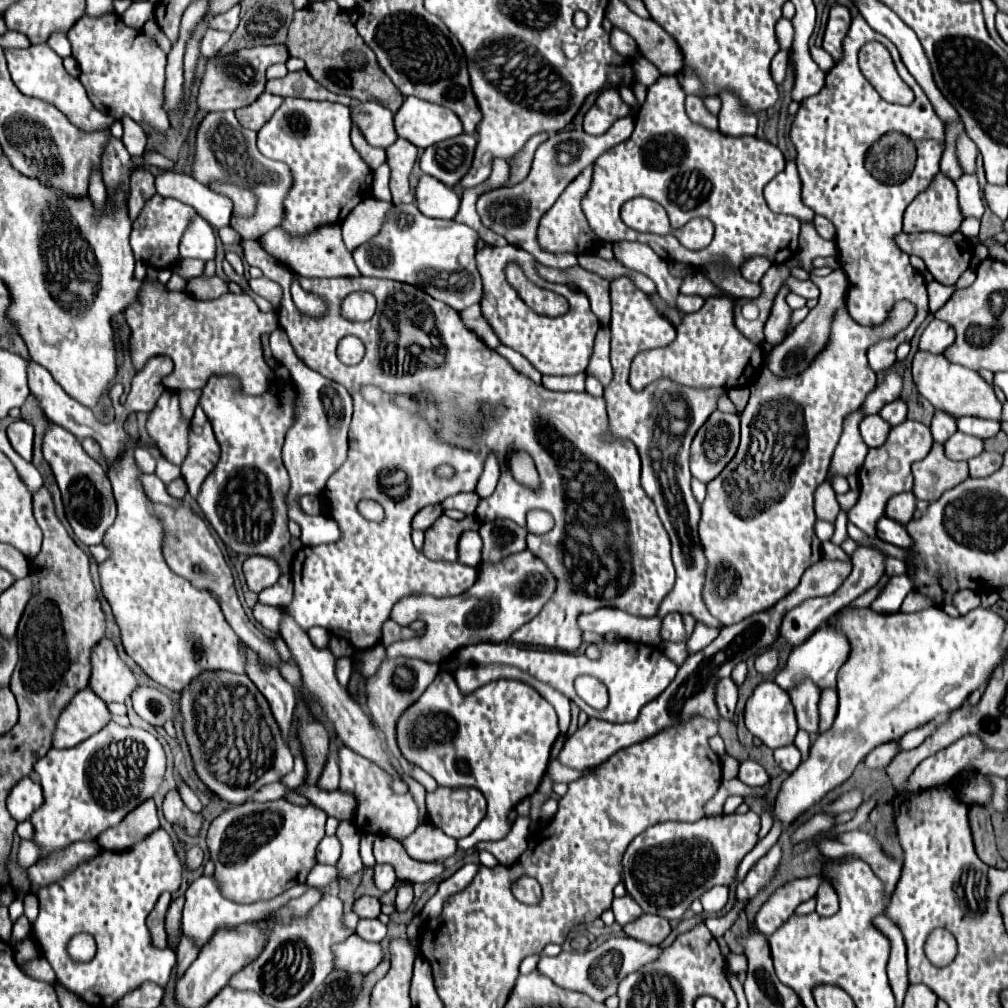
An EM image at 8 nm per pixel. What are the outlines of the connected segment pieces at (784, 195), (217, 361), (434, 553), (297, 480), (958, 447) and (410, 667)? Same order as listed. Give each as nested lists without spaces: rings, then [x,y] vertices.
[[[794,159],[786,161],[782,173],[778,173],[766,187],[764,197],[768,207],[774,213],[790,213],[796,215],[800,221],[812,221],[814,211],[810,211],[800,197],[800,177],[796,171]]]
[[[146,283],[140,291],[140,301],[124,311],[126,321],[132,329],[130,337],[130,351],[136,369],[142,369],[146,359],[154,355],[168,355],[174,361],[174,371],[164,377],[164,385],[172,391],[180,389],[202,389],[210,375],[236,375],[242,381],[242,390],[248,395],[264,395],[274,381],[274,371],[266,365],[262,357],[260,335],[268,333],[266,329],[276,329],[278,319],[276,313],[262,313],[256,303],[248,295],[234,295],[226,293],[214,301],[198,301],[192,299],[186,291],[168,293],[164,291],[162,283]]]
[[[442,515],[428,531],[424,541],[424,555],[428,559],[442,559],[442,561],[458,561],[458,539],[468,529],[478,529],[480,521],[476,515],[468,515],[462,521],[454,521]]]
[[[276,329],[270,333],[270,349],[276,361],[290,369],[292,381],[298,389],[296,405],[294,405],[294,423],[286,433],[286,441],[282,447],[282,461],[290,475],[290,491],[288,491],[288,517],[301,527],[300,541],[304,545],[322,545],[336,543],[340,539],[340,531],[334,521],[326,515],[302,514],[299,505],[302,495],[318,495],[324,489],[328,477],[344,463],[348,451],[348,425],[352,417],[352,397],[340,385],[334,383],[314,369],[310,369],[302,359],[296,357],[294,347],[288,341],[284,329]]]
[[[958,431],[944,443],[944,451],[948,459],[968,461],[984,451],[984,439],[976,439],[974,435],[964,435],[962,431]]]
[[[386,659],[380,667],[380,671],[370,677],[366,681],[366,693],[368,693],[368,701],[366,701],[366,707],[368,707],[368,713],[372,715],[372,721],[384,731],[386,739],[388,739],[388,749],[390,753],[400,761],[402,769],[412,775],[414,779],[418,779],[426,791],[432,791],[436,789],[436,781],[432,781],[432,777],[426,773],[426,771],[420,771],[420,767],[416,767],[414,763],[408,763],[404,761],[404,755],[400,755],[400,749],[398,749],[398,743],[396,743],[396,723],[400,719],[400,715],[412,705],[416,703],[416,699],[420,699],[420,695],[428,689],[428,685],[436,679],[440,671],[440,665],[436,663],[426,663],[426,661],[420,661],[420,659]]]

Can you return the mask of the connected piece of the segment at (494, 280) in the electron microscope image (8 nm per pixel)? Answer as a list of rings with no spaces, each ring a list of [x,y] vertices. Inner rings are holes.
[[[486,245],[484,249],[478,251],[476,263],[478,263],[478,271],[480,271],[482,281],[484,281],[482,313],[484,313],[488,323],[492,325],[498,339],[506,347],[512,347],[514,351],[524,355],[542,375],[576,375],[576,373],[584,373],[588,363],[590,363],[592,351],[594,351],[596,331],[600,327],[596,315],[590,311],[588,297],[582,291],[570,291],[562,283],[546,283],[544,279],[540,279],[536,275],[536,259],[528,251],[524,251],[516,245],[506,245],[506,247]],[[508,261],[518,261],[522,265],[524,273],[528,275],[528,279],[538,283],[538,287],[562,293],[566,297],[568,305],[570,305],[568,313],[560,315],[560,317],[546,317],[546,315],[534,313],[516,295],[516,291],[508,285],[508,281],[504,277],[504,267],[506,267]]]

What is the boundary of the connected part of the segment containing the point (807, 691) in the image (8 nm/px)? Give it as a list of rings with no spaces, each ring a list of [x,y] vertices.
[[[804,681],[800,687],[794,687],[790,693],[790,699],[794,703],[796,709],[796,719],[798,719],[798,727],[808,731],[810,737],[818,735],[818,701],[820,701],[820,689],[810,683]]]

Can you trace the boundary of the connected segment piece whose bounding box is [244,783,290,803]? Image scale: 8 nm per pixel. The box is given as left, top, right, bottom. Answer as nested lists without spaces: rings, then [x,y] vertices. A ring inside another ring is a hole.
[[[272,783],[264,786],[264,789],[255,792],[254,795],[249,797],[244,803],[249,801],[266,802],[277,800],[283,798],[288,791],[290,791],[290,789],[284,787],[282,783]]]

